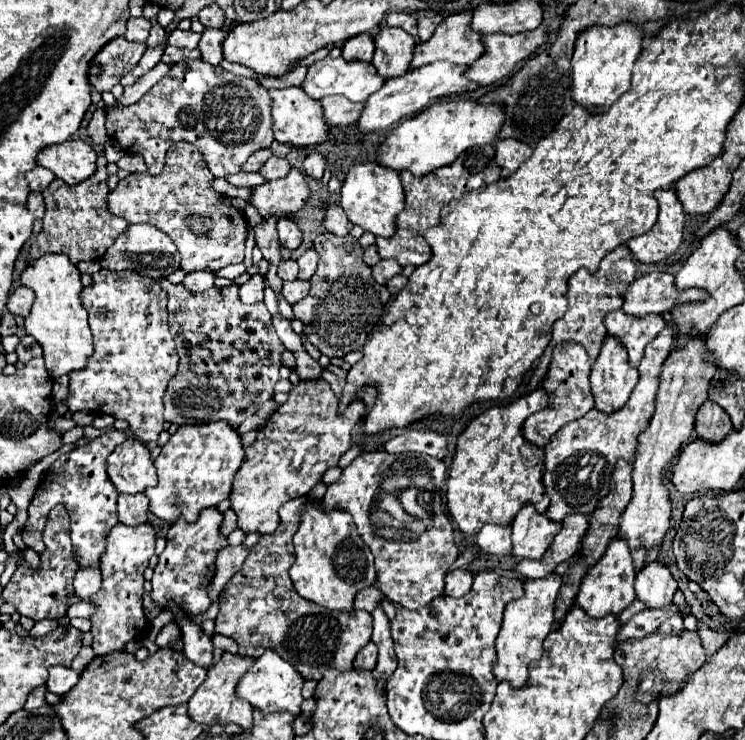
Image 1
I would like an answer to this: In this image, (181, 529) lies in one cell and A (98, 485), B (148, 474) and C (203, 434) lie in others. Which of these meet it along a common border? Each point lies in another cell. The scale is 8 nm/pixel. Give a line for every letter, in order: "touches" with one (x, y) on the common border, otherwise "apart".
A: apart
B: apart
C: touches (197, 518)

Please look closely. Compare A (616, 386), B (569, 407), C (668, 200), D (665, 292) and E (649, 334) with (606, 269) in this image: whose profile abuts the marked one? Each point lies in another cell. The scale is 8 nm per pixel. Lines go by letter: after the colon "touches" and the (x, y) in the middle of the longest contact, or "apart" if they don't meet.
A: touches (600, 347)
B: touches (578, 344)
C: touches (631, 251)
D: touches (627, 289)
E: touches (605, 316)

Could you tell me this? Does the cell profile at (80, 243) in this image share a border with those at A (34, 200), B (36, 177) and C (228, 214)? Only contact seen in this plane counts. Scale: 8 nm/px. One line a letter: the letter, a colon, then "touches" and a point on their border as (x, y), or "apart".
A: touches (43, 214)
B: touches (49, 184)
C: touches (113, 213)

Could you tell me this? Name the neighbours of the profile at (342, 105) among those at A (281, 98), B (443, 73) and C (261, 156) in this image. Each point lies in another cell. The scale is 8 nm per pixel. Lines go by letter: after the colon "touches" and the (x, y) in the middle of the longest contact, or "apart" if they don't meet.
A: touches (323, 116)
B: touches (359, 114)
C: apart

